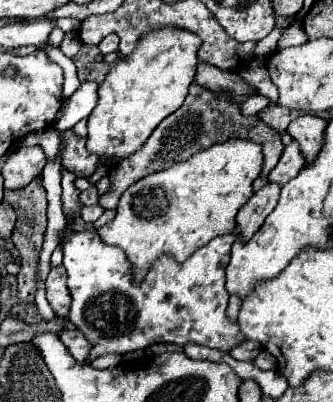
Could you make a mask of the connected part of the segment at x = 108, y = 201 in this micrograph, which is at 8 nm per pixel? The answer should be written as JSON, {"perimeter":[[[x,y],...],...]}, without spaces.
{"perimeter":[[[193,84],[189,88],[189,94],[183,102],[183,106],[179,110],[175,110],[173,114],[169,114],[157,128],[155,132],[149,136],[149,140],[143,144],[143,148],[139,152],[135,152],[133,156],[125,158],[119,162],[119,166],[115,166],[109,172],[109,180],[111,186],[107,190],[107,194],[103,194],[99,198],[99,204],[103,208],[117,208],[119,198],[123,194],[123,190],[127,190],[131,184],[139,182],[141,178],[145,178],[147,174],[155,174],[159,170],[167,170],[167,166],[173,166],[175,162],[183,162],[185,158],[191,158],[193,154],[207,150],[213,144],[219,142],[227,142],[231,138],[241,138],[241,140],[251,140],[263,146],[263,170],[261,170],[261,178],[267,178],[269,172],[273,170],[273,166],[279,162],[281,154],[283,154],[283,142],[279,138],[279,132],[273,130],[271,126],[267,126],[265,122],[261,122],[257,116],[243,116],[241,114],[241,104],[231,100],[231,94],[223,92],[211,92],[203,86]]]}

